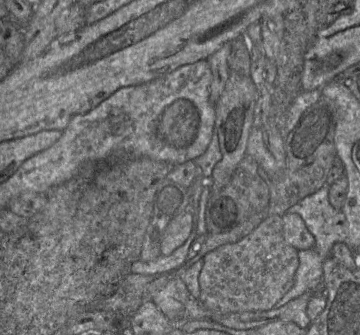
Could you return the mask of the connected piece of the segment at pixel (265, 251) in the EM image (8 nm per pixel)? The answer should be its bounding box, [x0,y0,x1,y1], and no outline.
[197,215,299,314]

